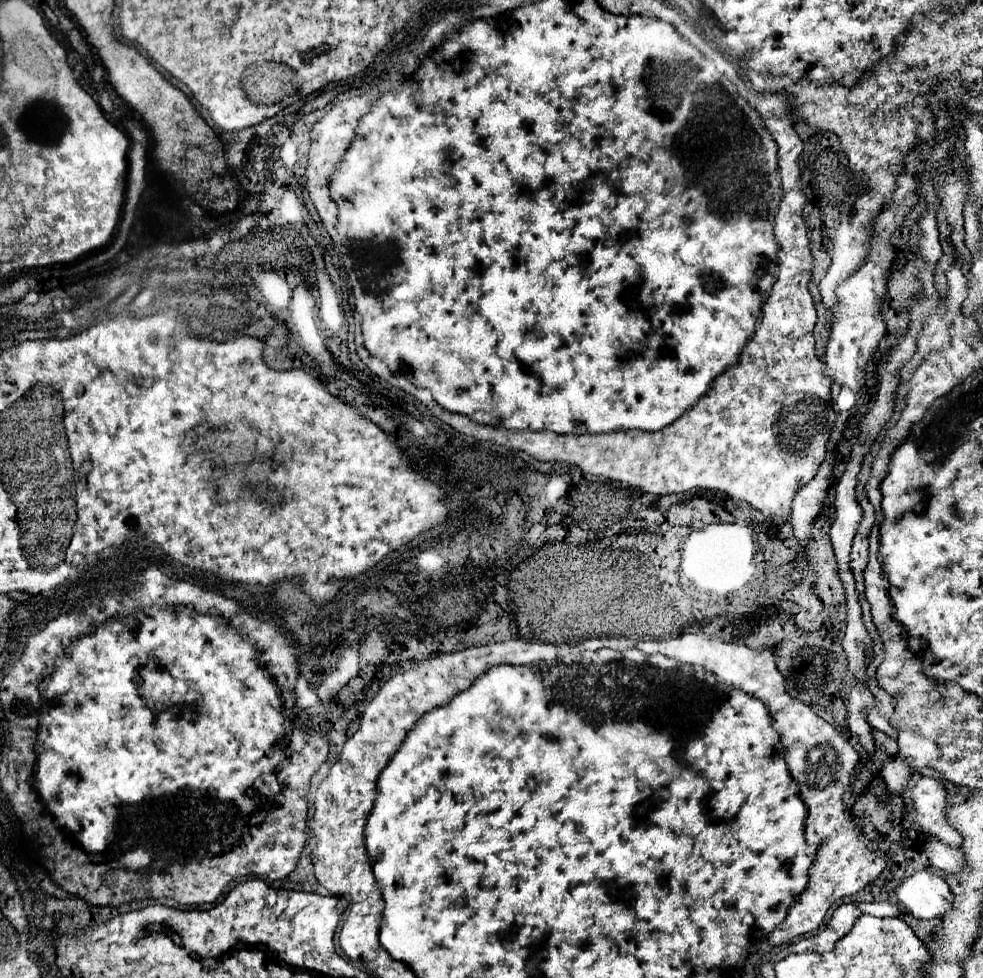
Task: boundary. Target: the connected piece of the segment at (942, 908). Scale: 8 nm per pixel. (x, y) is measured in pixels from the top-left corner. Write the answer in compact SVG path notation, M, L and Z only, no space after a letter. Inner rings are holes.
M918 870L896 888L898 902L916 918L934 920L944 916L952 904L946 880L930 870Z

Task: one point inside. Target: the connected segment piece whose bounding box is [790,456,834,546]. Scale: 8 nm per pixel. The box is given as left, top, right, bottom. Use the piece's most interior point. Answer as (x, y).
(808, 501)

